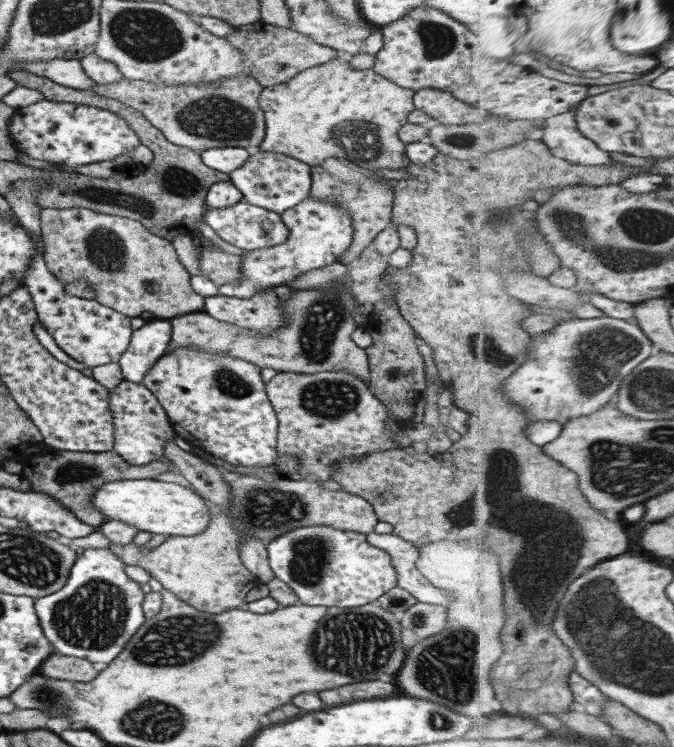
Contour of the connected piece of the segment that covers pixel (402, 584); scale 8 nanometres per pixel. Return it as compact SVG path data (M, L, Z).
M369 532L365 540L376 548L384 550L391 557L391 565L395 567L397 587L406 590L416 602L443 606L443 600L451 600L449 593L433 587L430 582L415 568L418 549L398 536Z

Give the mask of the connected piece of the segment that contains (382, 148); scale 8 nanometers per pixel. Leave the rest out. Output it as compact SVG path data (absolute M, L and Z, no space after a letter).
M335 56L335 58L331 58L329 62L323 62L323 64L317 64L317 66L311 66L311 68L307 68L305 71L298 72L295 76L293 76L293 78L287 80L287 82L262 87L258 98L258 105L263 111L264 116L264 136L259 144L259 151L283 154L284 156L289 156L290 158L299 160L309 166L319 166L327 158L335 157L338 159L342 158L344 161L353 163L359 168L369 171L373 170L373 172L381 169L405 169L410 162L405 155L405 144L397 139L396 133L400 126L407 122L407 114L414 109L412 104L413 93L414 91L411 89L401 88L400 86L389 82L386 78L383 78L383 76L375 74L372 68L367 68L367 70L353 70L353 68L349 68L349 60L344 61L338 56Z

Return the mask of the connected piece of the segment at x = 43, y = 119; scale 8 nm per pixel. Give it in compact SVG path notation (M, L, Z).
M39 100L35 104L13 109L13 116L7 124L10 142L14 143L17 153L66 167L79 167L107 160L119 161L140 144L123 118L107 109L101 110L85 104Z

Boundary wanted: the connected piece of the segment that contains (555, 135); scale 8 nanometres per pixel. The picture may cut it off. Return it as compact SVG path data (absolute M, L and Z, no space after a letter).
M567 111L546 119L541 141L550 149L552 155L583 166L614 164L606 151L600 150L593 140L586 138L577 129L575 115L576 111Z

